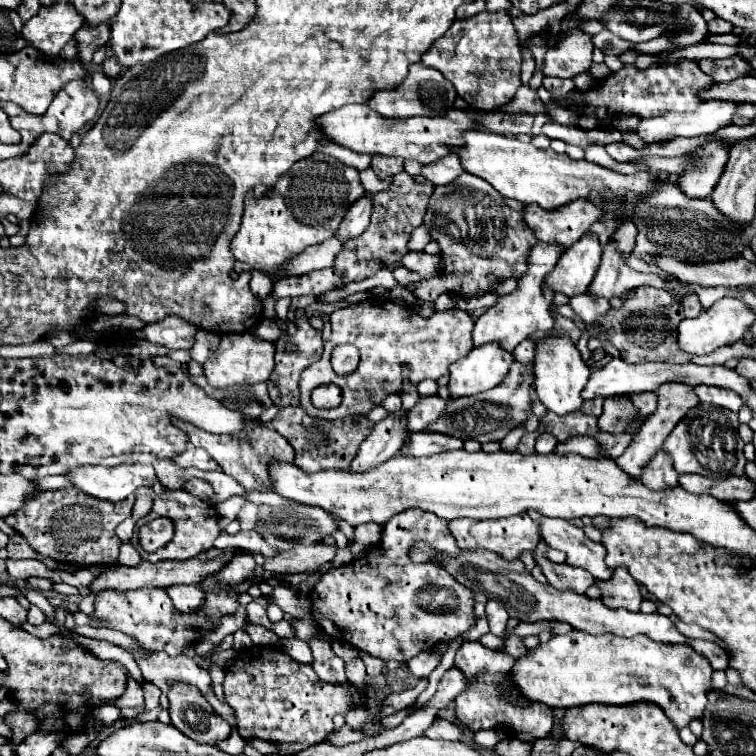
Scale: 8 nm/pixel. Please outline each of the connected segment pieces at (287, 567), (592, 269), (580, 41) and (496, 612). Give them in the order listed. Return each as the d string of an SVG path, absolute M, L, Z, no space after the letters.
M295 542L295 546L287 552L279 552L275 558L265 560L265 570L277 572L277 574L301 574L301 572L313 572L321 564L329 562L335 556L337 548L327 544L315 544L305 546L301 542Z
M583 234L579 242L569 246L557 266L547 274L545 286L553 292L565 292L567 296L587 292L601 260L601 244L595 234Z
M583 30L567 32L555 48L549 48L543 58L543 76L555 78L575 78L581 72L587 72L591 66L593 42Z
M489 600L487 602L487 620L489 620L489 628L491 628L491 634L495 636L503 636L505 628L507 628L507 610L495 602L495 600Z

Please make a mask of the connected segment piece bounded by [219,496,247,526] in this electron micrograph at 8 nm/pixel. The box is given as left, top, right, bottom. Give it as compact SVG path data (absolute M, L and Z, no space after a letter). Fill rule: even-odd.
M235 496L235 498L229 498L227 502L223 502L223 504L221 504L221 508L219 508L221 524L225 526L225 524L233 522L233 520L235 520L235 514L241 510L241 506L243 506L245 502L247 502L247 500L245 500L245 498L239 498L239 496Z

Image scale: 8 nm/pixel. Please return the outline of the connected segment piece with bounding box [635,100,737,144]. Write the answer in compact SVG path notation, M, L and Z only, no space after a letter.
M709 100L695 112L665 112L665 116L641 120L635 132L645 144L667 142L677 136L707 136L729 126L735 112L737 104L733 102Z

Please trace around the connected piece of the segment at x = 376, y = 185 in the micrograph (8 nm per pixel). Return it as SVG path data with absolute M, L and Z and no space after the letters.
M371 167L361 171L359 176L365 191L369 193L387 190L389 184L391 184L391 180L393 180L391 176L388 176L384 181L379 180Z

